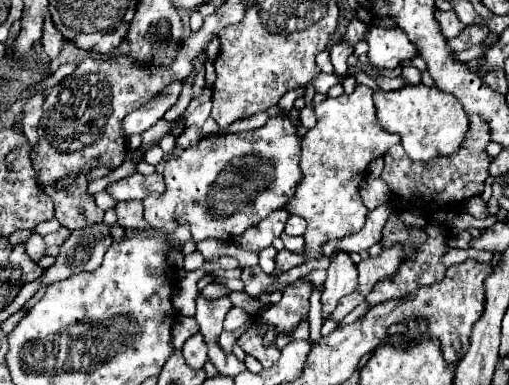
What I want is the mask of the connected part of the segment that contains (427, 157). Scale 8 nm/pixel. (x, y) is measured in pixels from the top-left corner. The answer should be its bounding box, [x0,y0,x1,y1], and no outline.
[373,85,469,161]

